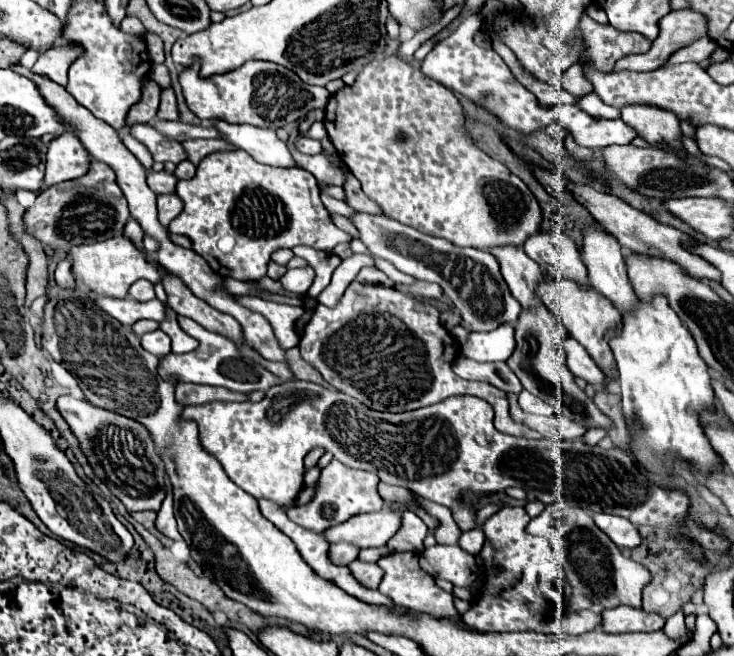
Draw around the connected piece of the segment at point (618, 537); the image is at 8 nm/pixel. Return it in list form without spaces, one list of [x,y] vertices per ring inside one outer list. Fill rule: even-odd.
[[[594,514],[592,516],[596,526],[618,546],[618,548],[636,548],[638,544],[642,544],[640,532],[638,528],[620,516],[612,516],[612,514]]]

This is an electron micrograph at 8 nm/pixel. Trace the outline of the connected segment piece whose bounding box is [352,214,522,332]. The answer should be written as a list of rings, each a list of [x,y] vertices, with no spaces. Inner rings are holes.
[[[356,214],[352,222],[370,254],[392,262],[400,272],[406,272],[416,280],[436,282],[442,286],[442,292],[460,314],[460,326],[468,328],[470,332],[490,332],[500,324],[510,324],[518,318],[522,308],[504,284],[498,262],[488,252],[478,248],[458,248],[448,240],[426,236],[416,228],[400,224],[388,216]]]

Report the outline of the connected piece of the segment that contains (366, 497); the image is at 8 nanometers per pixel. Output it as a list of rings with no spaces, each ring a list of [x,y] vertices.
[[[332,460],[320,474],[318,480],[318,492],[314,496],[314,500],[306,506],[296,506],[292,510],[288,510],[288,518],[308,530],[314,532],[324,532],[326,528],[332,528],[336,524],[346,522],[350,516],[354,514],[362,514],[362,512],[376,512],[384,506],[376,484],[378,484],[378,476],[374,472],[366,472],[366,470],[354,470],[344,466],[340,460]]]

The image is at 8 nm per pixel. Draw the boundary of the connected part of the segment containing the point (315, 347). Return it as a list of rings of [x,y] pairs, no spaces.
[[[352,282],[336,306],[328,308],[318,304],[314,308],[300,340],[296,322],[304,314],[304,308],[270,302],[258,296],[242,296],[238,300],[270,322],[284,350],[300,344],[304,360],[320,370],[328,384],[344,394],[350,394],[368,408],[382,412],[406,412],[468,392],[486,400],[494,408],[496,430],[522,438],[542,438],[540,432],[516,422],[510,416],[506,392],[494,388],[492,384],[468,382],[454,376],[452,362],[458,356],[458,344],[440,324],[440,310],[432,304],[404,296],[394,288]]]

